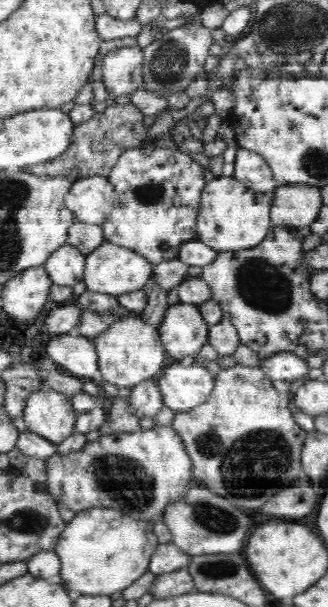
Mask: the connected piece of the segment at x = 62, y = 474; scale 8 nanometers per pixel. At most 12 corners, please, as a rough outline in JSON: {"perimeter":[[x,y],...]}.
{"perimeter":[[171,425],[107,433],[50,457],[74,513],[163,522],[195,483]]}

